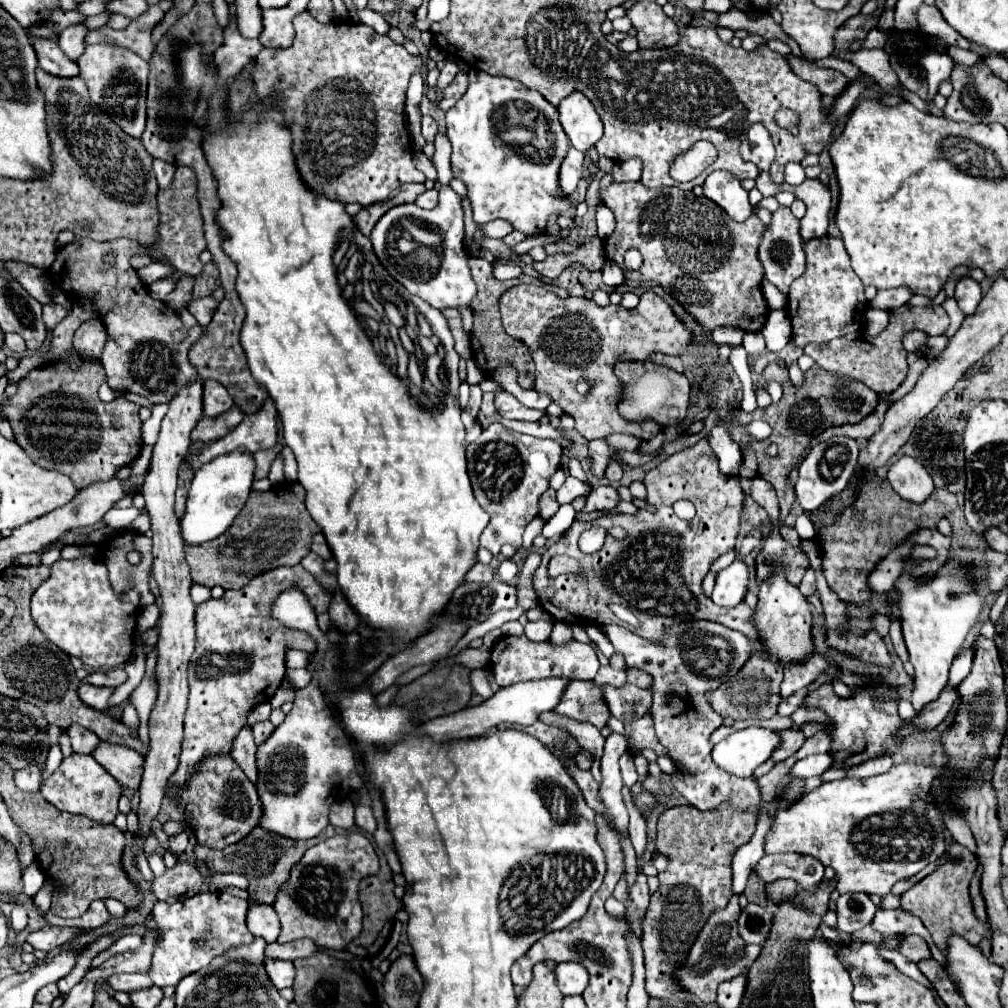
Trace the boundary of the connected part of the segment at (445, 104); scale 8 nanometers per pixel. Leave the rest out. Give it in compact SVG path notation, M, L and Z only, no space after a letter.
M458 72L454 80L445 88L443 92L443 100L439 104L441 110L449 110L451 106L454 106L455 103L465 94L468 88L468 73Z

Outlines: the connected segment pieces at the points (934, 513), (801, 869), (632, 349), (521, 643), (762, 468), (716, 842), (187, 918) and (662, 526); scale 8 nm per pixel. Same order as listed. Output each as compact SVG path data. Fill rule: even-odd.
M867 476L861 480L861 496L857 496L853 508L847 508L837 524L831 524L829 528L817 528L815 542L821 548L823 558L823 574L829 582L829 588L837 592L837 596L849 606L847 618L849 622L837 628L837 634L867 634L873 630L871 618L873 614L891 614L893 602L887 594L877 594L869 588L869 574L875 570L875 566L891 552L895 550L911 532L921 528L935 528L939 518L945 518L949 512L953 512L957 506L957 498L947 490L935 490L929 500L923 504L913 504L907 500L901 500L897 492L891 492L891 484L887 480L881 480L879 476Z
M765 854L751 872L759 876L765 884L775 880L795 880L799 890L813 894L823 882L823 870L813 856L793 856L793 854Z
M519 284L513 292L505 292L501 296L501 310L509 310L503 316L503 326L545 326L541 332L531 332L533 336L547 334L547 342L545 338L531 342L535 344L531 346L531 358L535 362L535 390L549 394L555 404L571 414L575 418L575 430L581 436L597 440L609 434L631 434L639 440L651 440L663 430L663 426L655 420L629 422L619 414L617 406L623 396L623 384L613 374L613 366L617 362L645 362L657 352L681 356L693 342L691 330L677 318L661 296L655 292L643 292L635 310L625 310L615 304L601 308L587 298L561 300L541 286ZM579 378L587 378L595 384L589 396L581 396L575 390Z
M525 634L523 636L503 636L491 650L491 672L499 688L511 686L521 680L537 680L549 676L565 676L569 680L593 680L599 670L599 660L595 650L589 644L581 644L577 640L569 640L565 644L551 644L545 642L531 642Z
M815 364L815 366L811 366L811 368L805 372L805 380L803 380L801 386L783 384L783 396L781 396L781 400L779 400L777 406L771 404L771 406L767 406L767 408L757 408L757 410L753 410L753 412L743 412L741 408L731 408L729 416L721 416L721 418L717 420L717 426L729 424L733 418L739 420L739 426L727 426L727 432L729 432L729 436L731 436L731 440L741 448L741 452L743 452L743 444L749 444L749 448L751 448L751 450L755 452L755 456L759 458L759 460L757 460L757 464L759 464L759 466L757 466L757 474L759 474L763 480L767 480L767 482L773 484L775 492L777 492L777 498L779 498L779 510L781 510L779 518L781 518L781 520L789 514L789 508L791 508L791 504L795 502L795 490L793 490L793 486L791 486L789 480L787 480L787 478L789 478L789 472L797 466L797 462L799 462L801 454L807 450L809 442L811 442L815 436L819 436L823 430L831 428L831 426L859 424L859 422L863 422L865 416L873 414L875 408L877 408L877 394L875 394L873 390L869 390L865 384L857 382L857 384L855 384L855 386L857 386L855 392L857 392L857 396L861 396L863 406L861 406L861 410L855 410L855 412L849 412L849 414L847 414L847 412L841 410L841 408L837 406L837 402L833 400L833 380L837 380L835 374L823 370L821 366ZM783 408L789 408L791 416L783 416ZM751 420L763 420L763 422L767 422L767 424L773 428L773 436L769 436L769 438L763 440L763 442L753 442L751 436L747 436L745 430L743 430ZM767 442L779 446L779 456L777 456L777 458L767 458L767 456L763 454Z
M675 806L661 814L657 824L657 852L669 858L667 870L659 874L659 888L651 896L643 920L643 952L647 968L647 992L669 998L681 992L673 980L673 970L685 960L697 932L705 926L713 908L725 908L731 898L731 860L739 846L747 844L755 832L753 808L749 812L729 812L719 808L701 812L693 806Z
M201 892L189 900L181 900L181 904L157 902L153 908L153 918L161 926L161 938L147 972L154 984L160 988L177 986L177 982L189 972L205 968L213 956L219 956L237 944L249 944L253 934L245 924L247 906L247 900L235 898L227 892ZM195 940L203 940L203 946L197 948Z
M703 438L699 440L699 444L695 444L693 448L681 450L673 456L669 456L667 460L663 460L657 468L649 470L645 474L643 484L647 486L647 504L655 506L655 512L647 512L645 508L641 508L635 516L629 514L619 514L619 516L601 516L597 520L591 522L575 522L567 534L563 538L559 538L559 542L555 542L551 548L547 548L547 552L543 554L541 566L535 572L533 578L533 588L537 592L537 598L541 602L541 608L551 614L555 620L567 620L571 624L599 624L599 626L607 626L607 624L619 624L629 628L631 632L635 632L637 636L649 638L649 640L661 640L663 630L673 626L675 622L691 622L691 620L711 620L711 622L719 622L731 630L739 630L743 632L749 640L753 640L757 652L763 652L761 648L761 640L757 630L753 628L751 620L753 620L753 610L741 602L737 608L723 608L717 606L701 588L701 582L705 578L705 574L709 572L711 564L725 554L727 550L735 548L735 538L739 534L739 518L741 518L741 510L743 510L743 490L739 484L737 476L727 476L719 470L717 466L717 458L709 448L709 442ZM677 500L689 500L697 514L691 522L687 520L679 520L673 512L673 504ZM589 526L601 526L605 530L613 528L613 526L621 526L629 532L629 538L619 542L615 540L611 534L607 534L605 538L605 546L595 552L595 554L583 554L577 546L577 540L581 536L583 530L587 530ZM557 554L563 556L573 556L581 562L583 572L587 574L587 580L579 580L571 574L561 574L559 580L549 578L547 574L547 566L549 560ZM609 604L621 604L625 608L629 608L635 618L639 620L639 626L629 626L627 622L621 622L609 608Z

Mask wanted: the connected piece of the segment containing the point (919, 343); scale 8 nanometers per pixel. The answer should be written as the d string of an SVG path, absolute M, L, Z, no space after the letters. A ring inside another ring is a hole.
M909 332L905 336L905 340L903 340L903 346L905 346L907 352L925 352L925 354L931 356L933 350L929 350L925 346L925 340L927 340L927 336L923 332Z

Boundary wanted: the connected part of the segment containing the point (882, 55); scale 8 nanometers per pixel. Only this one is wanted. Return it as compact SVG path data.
M863 48L859 52L833 50L833 56L855 64L865 76L875 80L887 94L893 94L899 86L899 78L897 78L897 74L893 72L893 68L889 64L889 54L881 48L871 48L871 50Z

